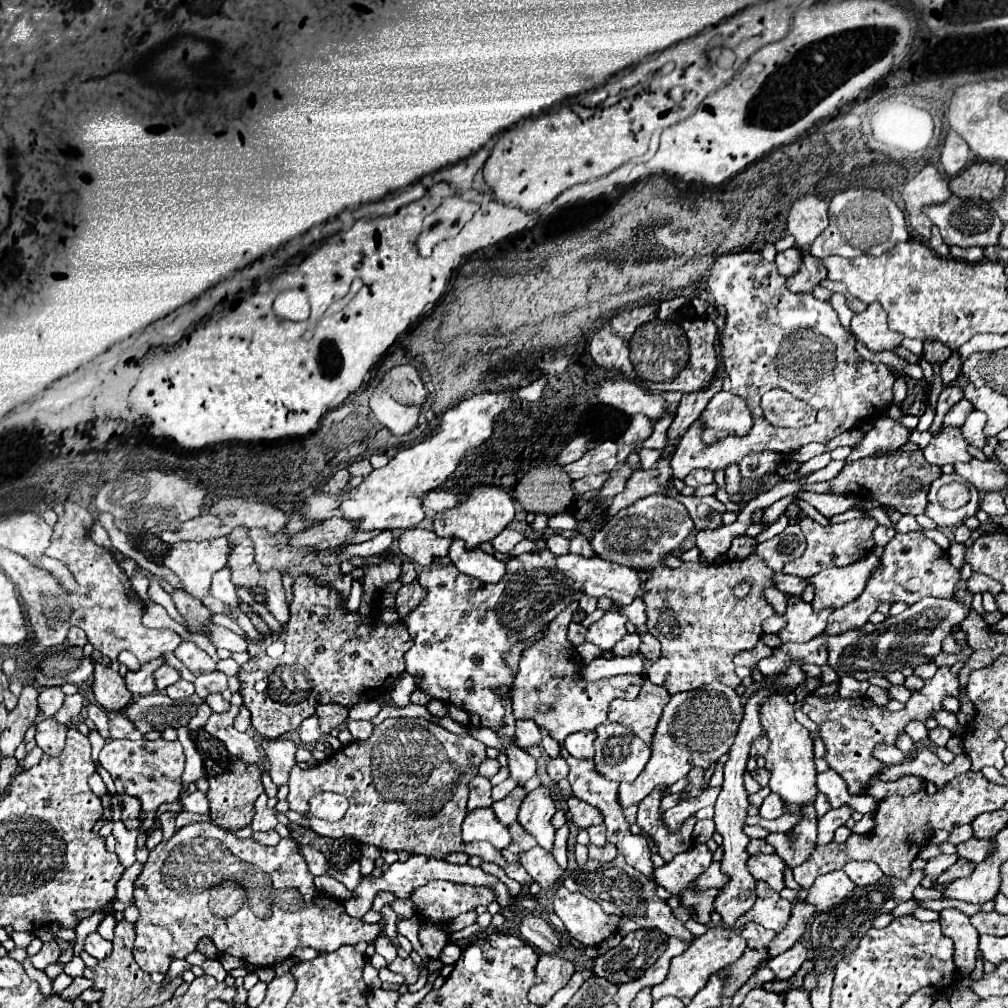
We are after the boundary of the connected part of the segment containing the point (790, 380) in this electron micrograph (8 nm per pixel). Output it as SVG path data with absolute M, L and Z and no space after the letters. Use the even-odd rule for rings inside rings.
M733 251L721 255L707 279L709 291L715 297L719 305L725 307L727 311L727 325L725 331L721 333L721 361L723 369L731 379L731 391L747 401L747 407L753 413L753 429L745 437L727 437L723 441L717 441L713 445L705 445L701 439L703 427L701 423L693 423L683 439L679 441L671 467L673 467L673 477L685 479L689 471L693 469L725 469L729 463L739 463L747 453L751 451L777 451L789 455L793 447L801 447L805 443L829 443L835 435L853 429L861 421L869 421L881 411L887 409L887 405L893 401L893 381L895 373L883 365L883 363L871 363L863 359L855 345L857 339L851 331L847 331L837 317L837 311L831 307L829 301L819 301L811 293L791 293L785 287L785 277L777 273L775 265L765 261L761 253L757 251ZM767 389L783 389L791 393L793 397L807 401L817 409L817 423L811 427L803 429L779 429L773 427L765 417L759 407L759 401Z

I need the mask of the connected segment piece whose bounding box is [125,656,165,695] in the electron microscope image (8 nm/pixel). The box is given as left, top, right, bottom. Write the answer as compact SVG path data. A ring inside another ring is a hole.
M163 657L143 665L139 671L129 671L125 675L125 685L133 695L149 695L155 693L155 681L153 681L153 671L156 671L161 665L165 663Z

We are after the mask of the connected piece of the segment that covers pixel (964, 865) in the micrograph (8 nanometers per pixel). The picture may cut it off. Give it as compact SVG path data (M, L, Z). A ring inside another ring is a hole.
M959 859L953 867L949 867L943 875L941 875L941 885L945 887L945 885L949 885L951 881L955 881L955 879L961 879L961 877L967 877L967 875L971 875L973 871L975 871L975 863L971 863L971 861L963 861L963 859Z

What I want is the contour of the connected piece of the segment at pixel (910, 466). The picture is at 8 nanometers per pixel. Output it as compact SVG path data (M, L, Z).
M921 449L915 453L895 451L891 455L867 457L867 459L847 463L833 481L817 483L817 487L803 487L803 489L817 491L817 493L837 493L837 495L851 493L859 499L875 499L883 505L891 505L899 513L921 515L925 513L925 507L927 507L927 489L931 481L937 479L939 475L941 475L941 469L937 465L929 465Z

